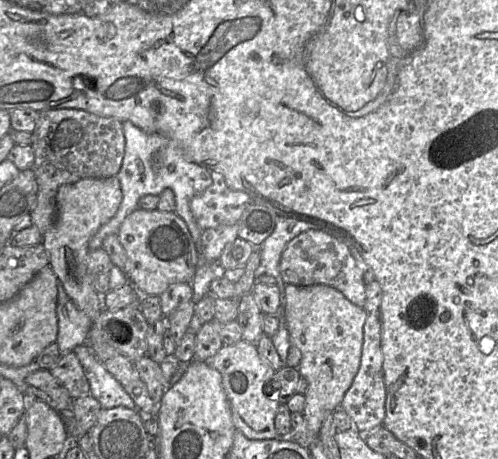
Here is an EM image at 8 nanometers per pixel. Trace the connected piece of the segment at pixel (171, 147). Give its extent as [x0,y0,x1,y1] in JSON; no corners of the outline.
[89,121,213,253]

